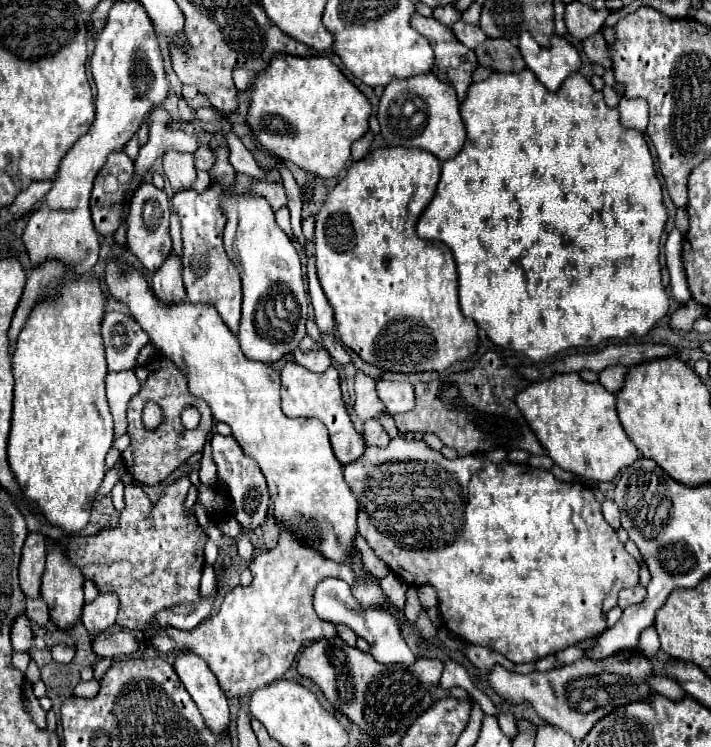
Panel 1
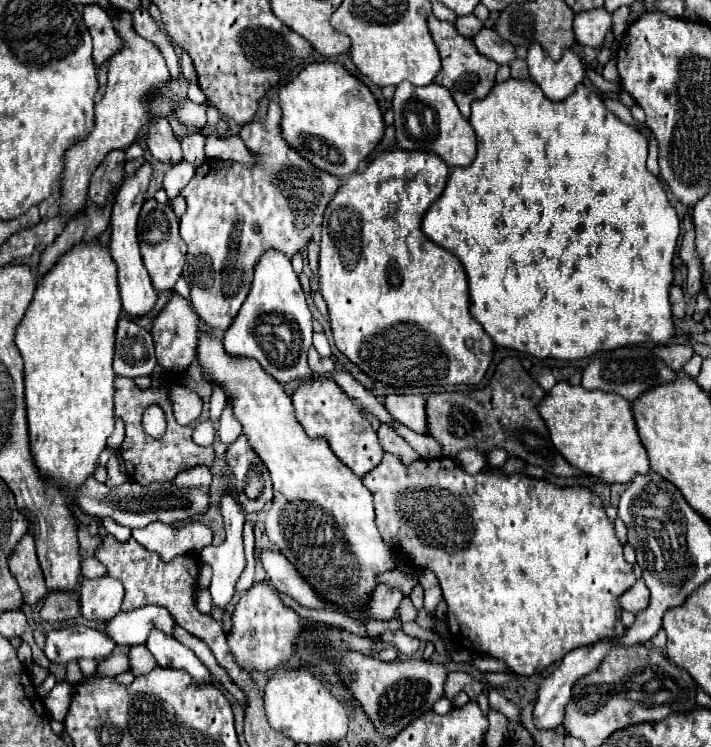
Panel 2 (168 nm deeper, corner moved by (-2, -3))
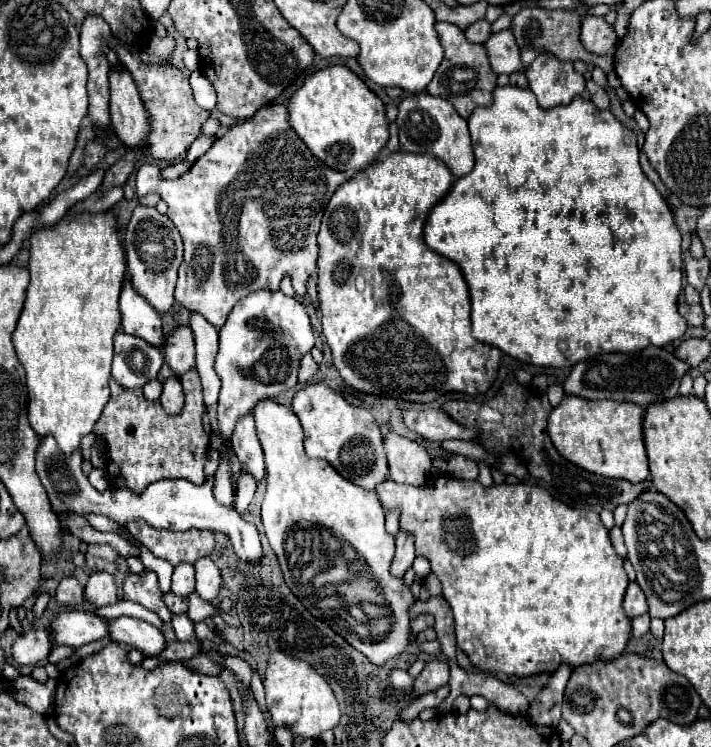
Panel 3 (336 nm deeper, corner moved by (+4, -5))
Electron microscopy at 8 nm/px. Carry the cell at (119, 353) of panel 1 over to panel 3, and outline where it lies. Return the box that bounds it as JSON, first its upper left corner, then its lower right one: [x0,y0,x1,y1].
[112,333,164,387]

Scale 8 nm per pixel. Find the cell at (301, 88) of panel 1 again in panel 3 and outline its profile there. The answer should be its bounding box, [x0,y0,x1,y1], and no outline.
[290,65,388,171]

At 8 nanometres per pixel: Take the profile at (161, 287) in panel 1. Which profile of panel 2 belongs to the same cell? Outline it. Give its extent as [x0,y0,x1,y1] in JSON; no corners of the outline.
[152,291,200,373]

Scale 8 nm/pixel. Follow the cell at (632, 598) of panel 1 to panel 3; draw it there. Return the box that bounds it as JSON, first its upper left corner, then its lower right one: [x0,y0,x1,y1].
[624,583,648,619]

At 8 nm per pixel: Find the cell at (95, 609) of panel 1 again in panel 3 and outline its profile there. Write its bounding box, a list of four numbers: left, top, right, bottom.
[84,571,118,607]

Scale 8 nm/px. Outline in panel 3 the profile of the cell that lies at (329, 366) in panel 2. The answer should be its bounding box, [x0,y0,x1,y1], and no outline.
[298,353,318,383]

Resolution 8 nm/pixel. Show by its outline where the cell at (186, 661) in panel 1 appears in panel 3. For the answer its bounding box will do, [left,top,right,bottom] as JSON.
[108,617,166,657]

